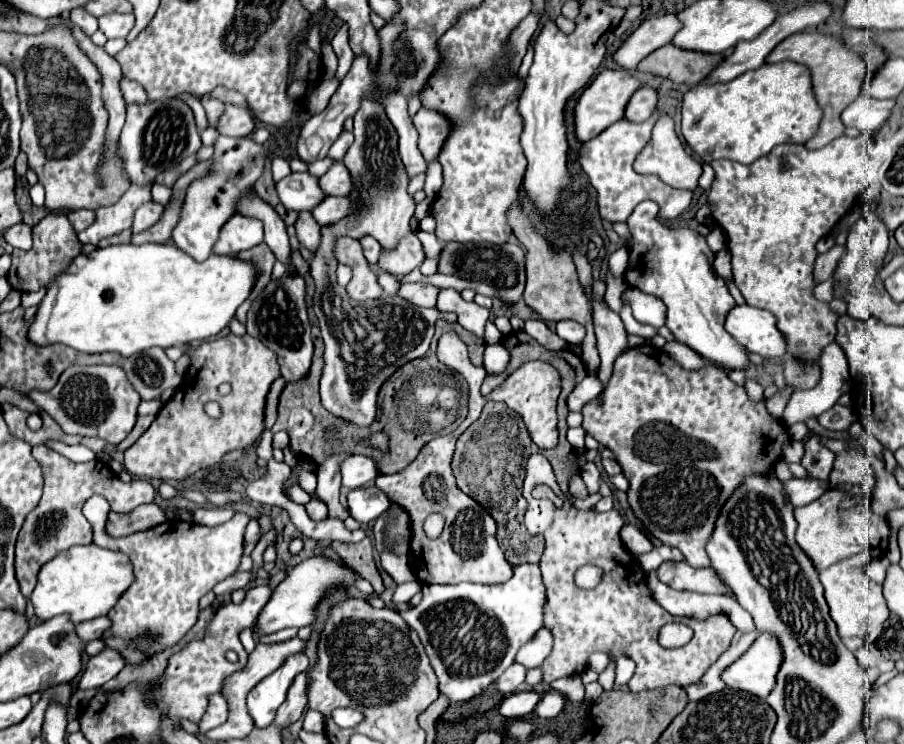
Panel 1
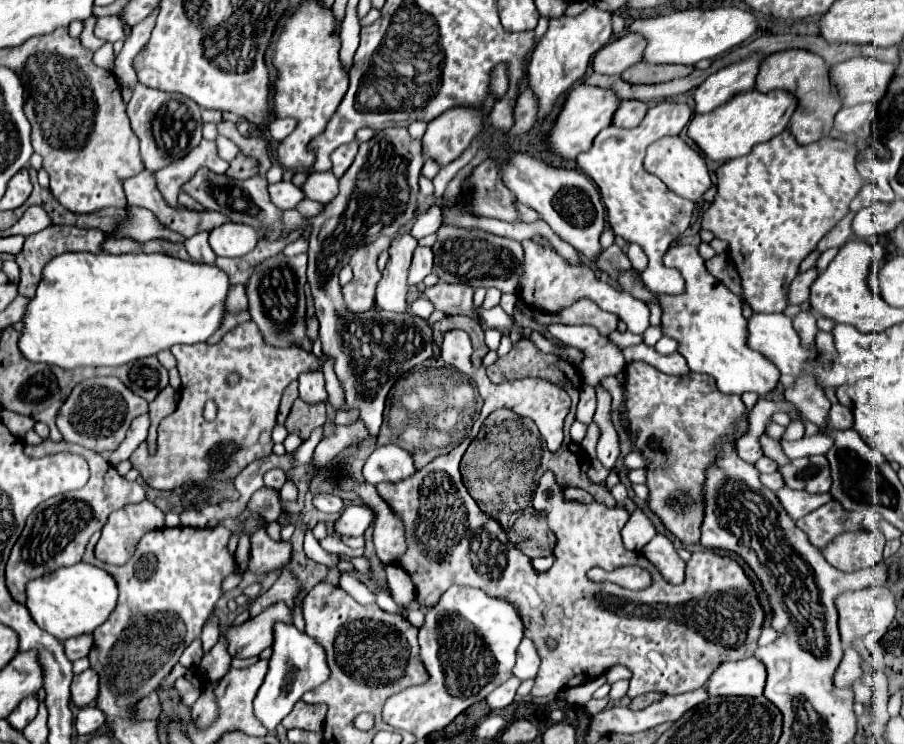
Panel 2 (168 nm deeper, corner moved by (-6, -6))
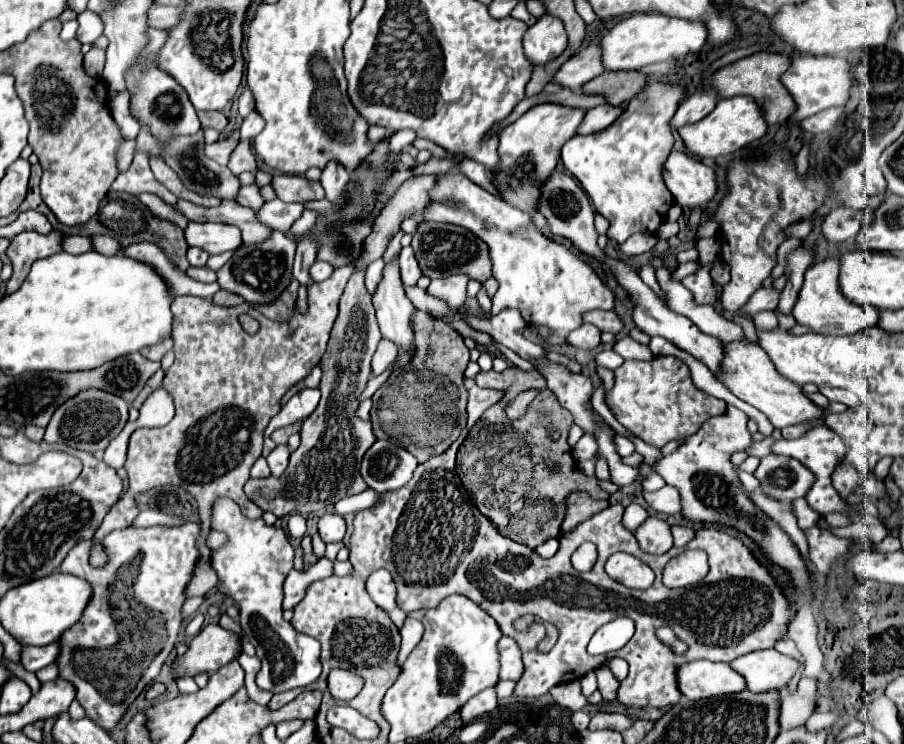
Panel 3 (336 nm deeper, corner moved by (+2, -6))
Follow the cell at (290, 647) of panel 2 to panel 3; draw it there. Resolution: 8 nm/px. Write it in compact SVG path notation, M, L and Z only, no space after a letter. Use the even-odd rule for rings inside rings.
M218 498L212 504L212 530L228 536L228 542L212 552L210 566L218 576L218 592L238 606L240 628L254 644L256 656L262 662L256 684L276 694L318 680L322 672L318 642L306 634L298 634L292 624L282 618L282 584L294 560L294 548L286 530L268 526L262 518L250 520L242 516L238 504L230 498Z

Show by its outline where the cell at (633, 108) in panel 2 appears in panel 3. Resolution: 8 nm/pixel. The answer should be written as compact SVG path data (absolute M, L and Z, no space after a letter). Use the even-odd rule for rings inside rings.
M610 104L594 106L594 108L586 110L584 122L580 122L576 134L584 136L584 134L594 134L594 132L598 132L598 130L604 130L604 128L610 126L620 114L622 114L622 108L616 108L616 106L610 106Z

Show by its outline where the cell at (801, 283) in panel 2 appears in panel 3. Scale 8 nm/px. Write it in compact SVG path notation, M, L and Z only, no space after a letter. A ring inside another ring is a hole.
M760 288L748 298L746 306L742 306L740 312L746 316L754 316L756 312L762 312L762 310L774 310L778 306L778 294L780 292L772 288Z

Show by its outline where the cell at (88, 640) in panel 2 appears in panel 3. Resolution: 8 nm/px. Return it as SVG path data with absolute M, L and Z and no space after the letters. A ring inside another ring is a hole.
M52 642L50 646L24 646L20 652L20 664L30 670L36 672L48 664L52 664L58 656L58 642Z

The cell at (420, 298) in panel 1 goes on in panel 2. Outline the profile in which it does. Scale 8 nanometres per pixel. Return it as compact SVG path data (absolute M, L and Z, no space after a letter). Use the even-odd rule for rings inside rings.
M438 282L436 286L426 288L422 292L422 296L426 300L430 300L436 310L444 310L448 314L464 314L464 316L476 318L474 306L472 306L472 294L474 294L474 290L470 286L446 284L446 282Z

